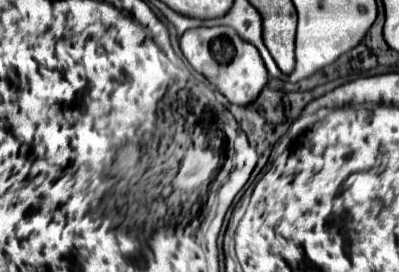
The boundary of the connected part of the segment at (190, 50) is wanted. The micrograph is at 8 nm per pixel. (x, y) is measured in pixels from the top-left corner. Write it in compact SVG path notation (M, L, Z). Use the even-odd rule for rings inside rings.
M217 26L217 28L193 28L181 36L181 50L187 62L201 74L209 74L211 68L211 84L233 104L251 104L259 92L265 88L269 76L265 64L255 46L241 40L233 28Z

